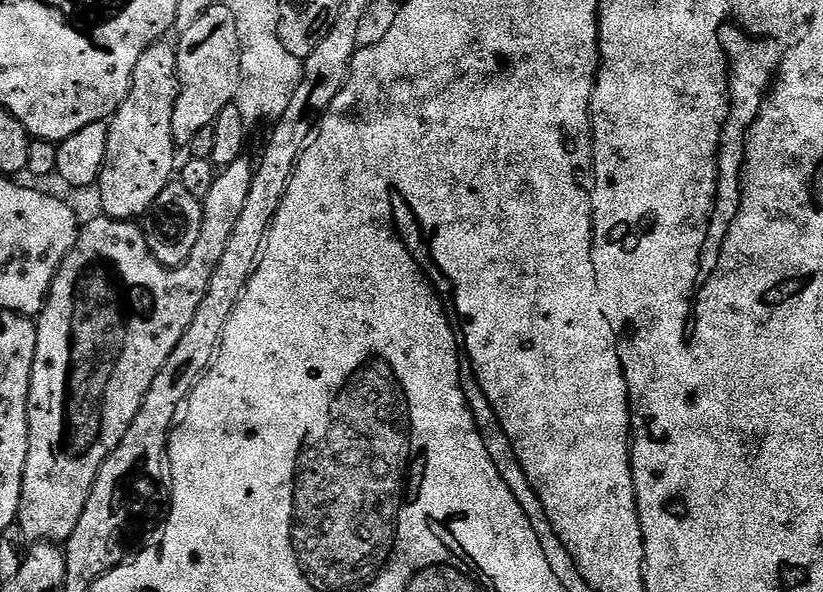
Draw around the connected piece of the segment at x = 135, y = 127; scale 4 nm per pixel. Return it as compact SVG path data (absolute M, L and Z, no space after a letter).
M167 39L158 40L138 58L128 97L107 121L106 162L98 189L103 215L112 220L135 221L146 217L163 188L173 179L178 164L178 145L172 140L172 119L180 80L176 77L176 44L168 43Z

